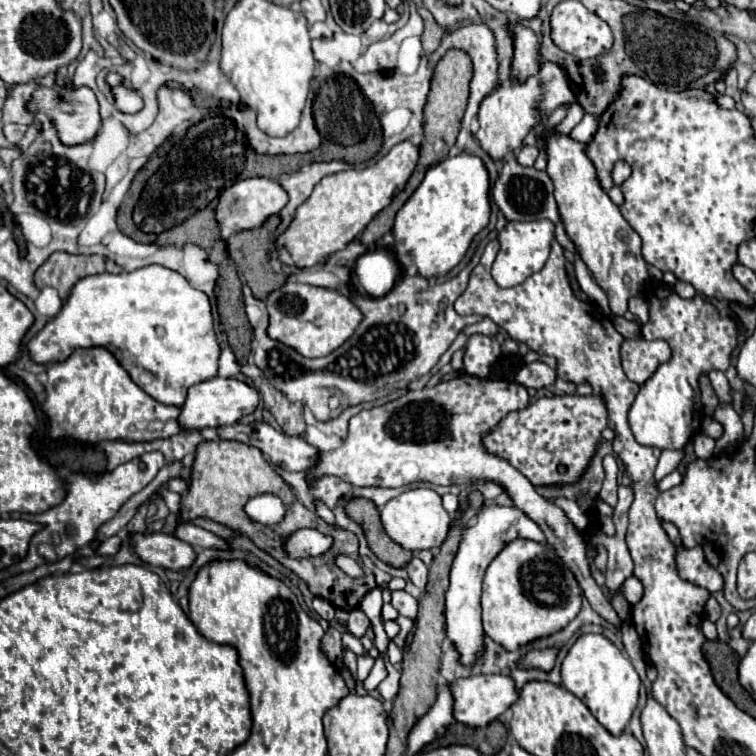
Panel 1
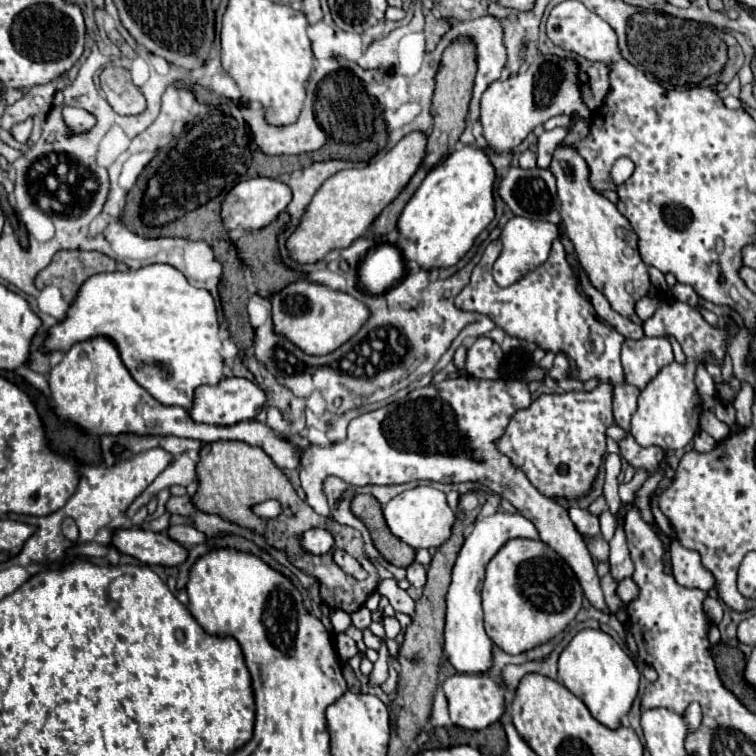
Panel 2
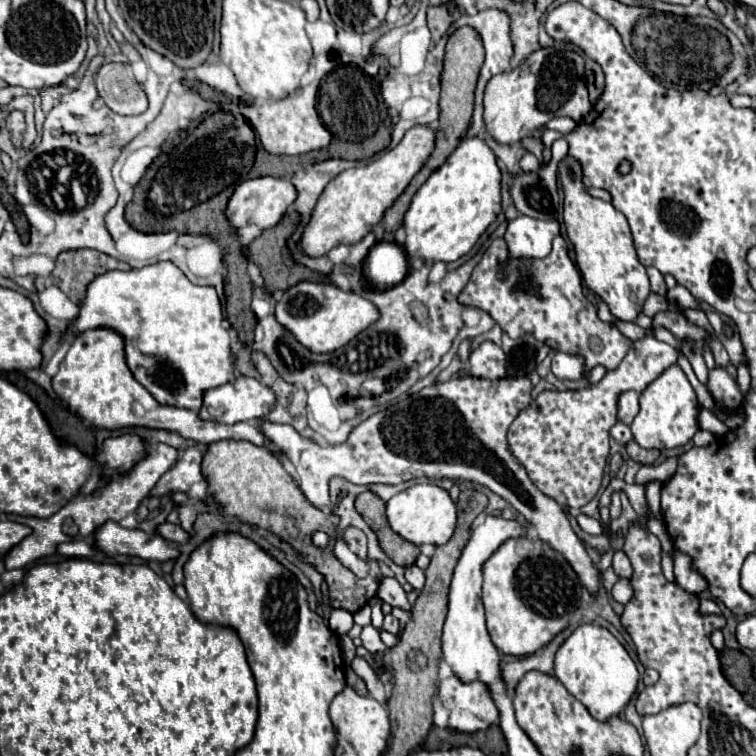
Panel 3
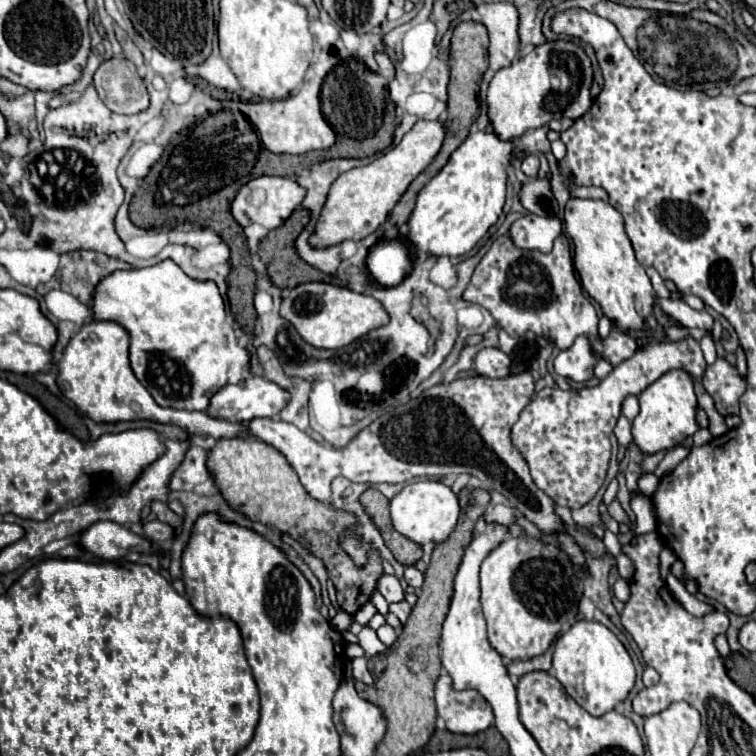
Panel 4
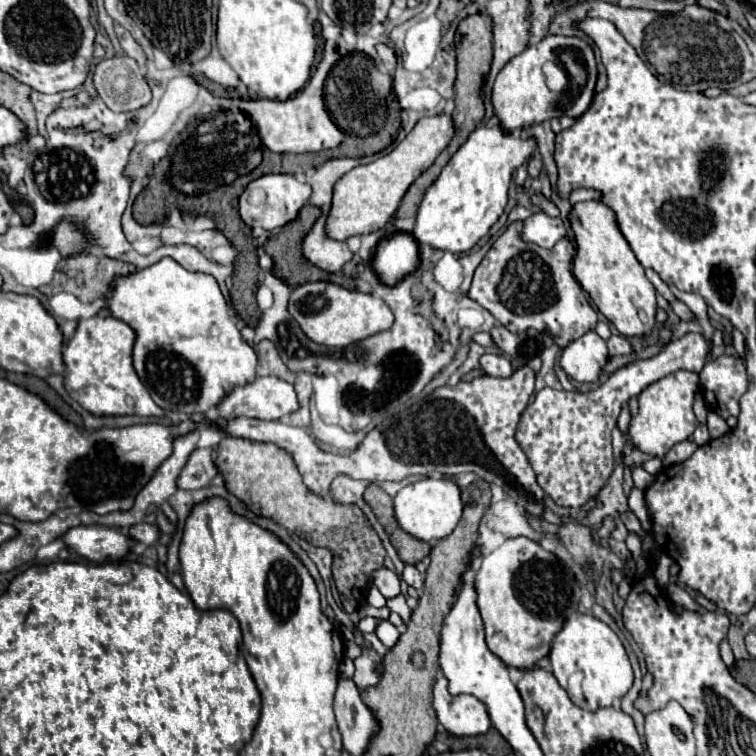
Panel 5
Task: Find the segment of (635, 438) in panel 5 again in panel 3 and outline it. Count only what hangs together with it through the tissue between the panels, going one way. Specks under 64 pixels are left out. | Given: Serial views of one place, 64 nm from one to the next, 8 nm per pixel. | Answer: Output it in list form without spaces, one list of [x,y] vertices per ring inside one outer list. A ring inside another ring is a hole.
[[[670,366],[640,394],[640,412],[630,424],[630,430],[638,446],[646,450],[678,448],[678,446],[684,446],[688,440],[692,440],[692,436],[696,434],[698,412],[700,408],[696,402],[696,394],[686,374],[680,370],[680,366]]]

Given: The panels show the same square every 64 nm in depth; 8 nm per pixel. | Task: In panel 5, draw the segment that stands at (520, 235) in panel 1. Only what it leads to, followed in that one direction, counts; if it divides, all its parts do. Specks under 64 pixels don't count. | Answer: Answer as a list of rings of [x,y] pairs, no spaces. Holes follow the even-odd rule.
[[[536,212],[524,220],[522,238],[526,242],[538,244],[542,248],[552,248],[564,236],[568,236],[568,232],[566,232],[566,226],[560,218],[552,218],[544,212]]]

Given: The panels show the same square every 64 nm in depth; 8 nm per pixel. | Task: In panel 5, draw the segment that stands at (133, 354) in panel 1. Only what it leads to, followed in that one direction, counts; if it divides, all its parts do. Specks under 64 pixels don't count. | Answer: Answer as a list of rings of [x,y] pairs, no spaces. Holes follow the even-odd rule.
[[[172,258],[146,270],[116,278],[108,312],[136,332],[134,368],[162,410],[200,416],[216,408],[236,386],[256,380],[258,356],[228,314],[214,276],[188,272]]]

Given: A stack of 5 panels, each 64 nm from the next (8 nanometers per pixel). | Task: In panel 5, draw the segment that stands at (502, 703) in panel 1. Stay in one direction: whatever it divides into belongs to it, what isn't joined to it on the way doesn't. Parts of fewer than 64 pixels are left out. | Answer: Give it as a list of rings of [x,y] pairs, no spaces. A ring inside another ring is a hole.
[[[442,674],[434,684],[432,706],[438,722],[454,736],[480,736],[490,728],[490,718],[484,704],[470,694],[450,696],[446,690],[446,678]]]

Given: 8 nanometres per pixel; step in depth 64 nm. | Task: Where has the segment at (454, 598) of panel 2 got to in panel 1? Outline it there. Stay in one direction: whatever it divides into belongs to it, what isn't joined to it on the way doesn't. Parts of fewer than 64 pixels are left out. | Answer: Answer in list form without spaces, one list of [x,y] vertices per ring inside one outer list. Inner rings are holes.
[[[492,504],[488,508],[482,508],[476,516],[474,526],[468,526],[462,534],[460,550],[452,562],[450,570],[450,588],[446,592],[446,636],[452,640],[456,652],[458,652],[458,662],[460,666],[474,666],[480,656],[486,650],[484,644],[484,630],[482,630],[482,620],[480,620],[480,590],[482,590],[482,578],[488,568],[488,564],[496,558],[496,554],[516,538],[528,538],[536,542],[546,542],[542,530],[518,508],[514,506],[498,506]]]

